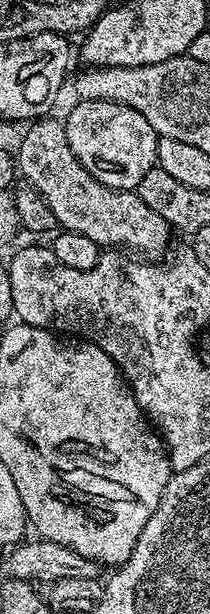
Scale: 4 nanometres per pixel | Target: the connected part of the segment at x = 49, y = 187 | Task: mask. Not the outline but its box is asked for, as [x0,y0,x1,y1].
[17,117,173,260]

